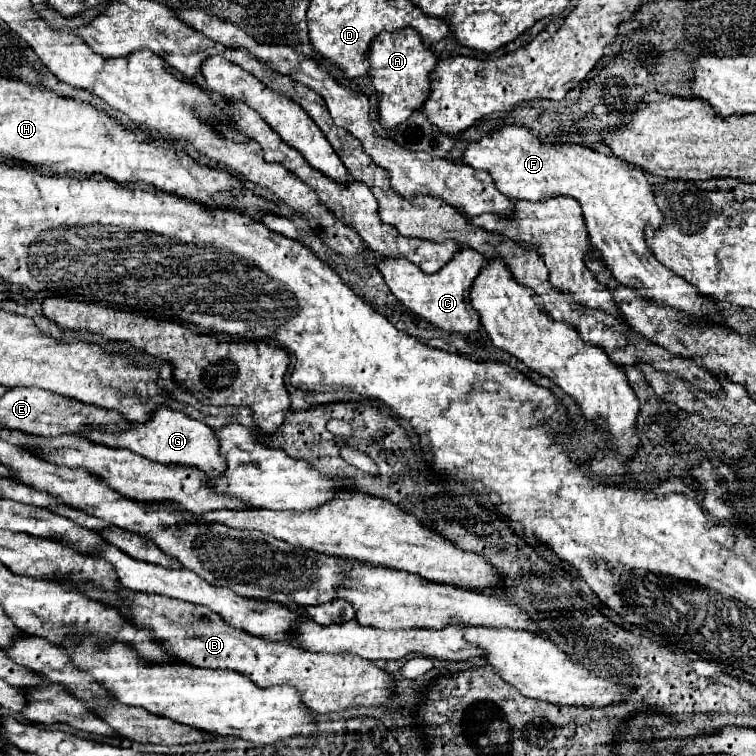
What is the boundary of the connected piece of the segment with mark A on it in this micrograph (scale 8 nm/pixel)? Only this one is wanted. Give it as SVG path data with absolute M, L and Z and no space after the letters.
M414 28L384 32L370 46L370 78L378 94L378 116L384 128L394 128L420 110L430 96L430 72L436 66L436 56L424 46Z

